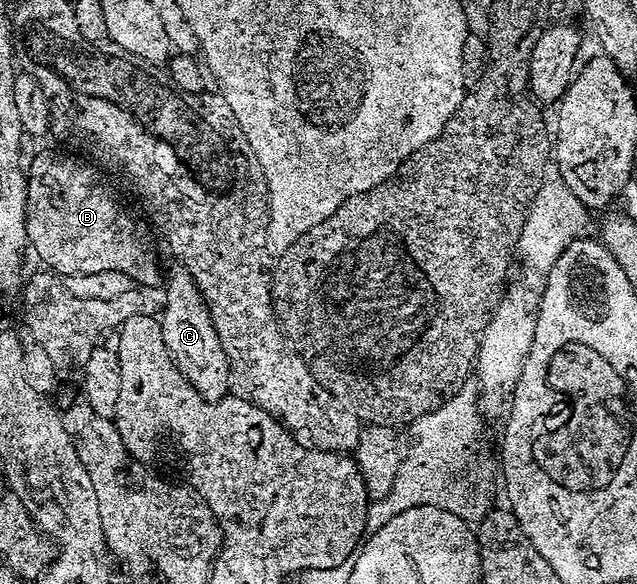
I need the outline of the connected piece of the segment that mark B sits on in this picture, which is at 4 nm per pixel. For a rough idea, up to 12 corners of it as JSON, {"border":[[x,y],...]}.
{"border":[[27,166],[31,252],[64,277],[161,284],[147,231],[101,170]]}

